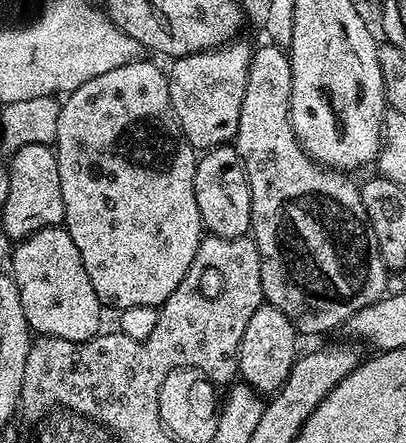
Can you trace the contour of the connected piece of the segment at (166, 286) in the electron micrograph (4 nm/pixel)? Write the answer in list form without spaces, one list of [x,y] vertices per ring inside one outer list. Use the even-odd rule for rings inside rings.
[[[147,58],[132,60],[126,66],[118,66],[118,70],[110,70],[107,74],[98,74],[98,78],[90,78],[86,86],[78,86],[78,90],[67,93],[60,105],[54,151],[58,162],[58,178],[62,182],[63,227],[67,228],[70,238],[74,238],[78,254],[82,254],[82,266],[86,266],[86,274],[90,274],[90,283],[94,286],[94,294],[98,294],[101,305],[112,305],[115,308],[159,309],[160,305],[166,302],[166,298],[170,298],[170,294],[178,290],[178,282],[182,282],[186,270],[190,270],[190,262],[194,262],[194,254],[202,239],[200,211],[194,198],[194,170],[198,152],[190,146],[176,121],[165,69],[151,64]]]

